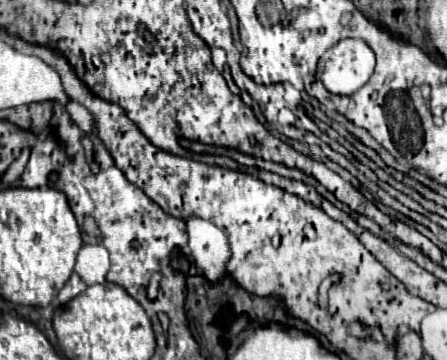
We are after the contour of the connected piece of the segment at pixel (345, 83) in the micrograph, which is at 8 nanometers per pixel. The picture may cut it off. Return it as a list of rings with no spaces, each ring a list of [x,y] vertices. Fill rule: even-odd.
[[[340,40],[322,60],[322,82],[328,92],[340,96],[350,96],[360,90],[374,72],[374,52],[364,40]]]

